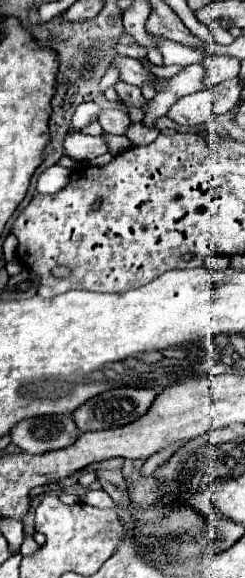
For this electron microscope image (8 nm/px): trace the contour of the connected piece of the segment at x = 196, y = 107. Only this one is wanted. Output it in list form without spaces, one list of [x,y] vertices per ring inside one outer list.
[[[199,90],[195,94],[179,98],[167,116],[175,124],[205,124],[213,114],[211,100],[211,90]]]

